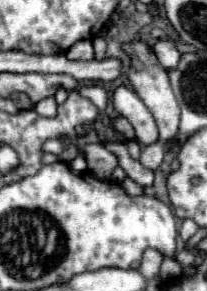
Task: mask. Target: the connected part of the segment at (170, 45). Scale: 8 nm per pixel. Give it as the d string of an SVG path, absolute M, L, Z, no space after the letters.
M159 40L159 42L155 42L153 44L153 52L159 58L161 66L167 68L169 72L175 70L177 64L179 64L179 60L181 60L181 52L177 50L177 46L175 46L173 40Z

